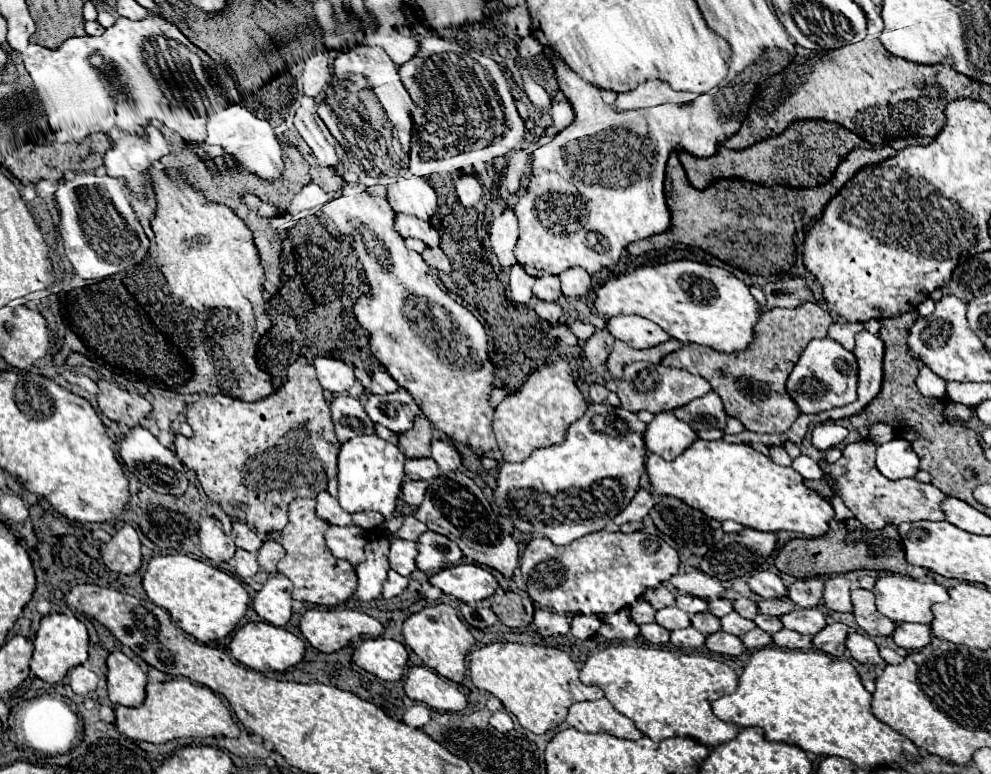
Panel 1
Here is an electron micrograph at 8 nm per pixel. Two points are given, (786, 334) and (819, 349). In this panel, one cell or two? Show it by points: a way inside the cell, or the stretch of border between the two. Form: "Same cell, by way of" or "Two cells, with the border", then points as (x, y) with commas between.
Two cells, with the border (801, 413), (800, 407), (788, 394), (786, 388), (788, 378), (794, 366), (798, 363), (802, 352), (806, 349), (808, 342), (825, 338), (827, 335)

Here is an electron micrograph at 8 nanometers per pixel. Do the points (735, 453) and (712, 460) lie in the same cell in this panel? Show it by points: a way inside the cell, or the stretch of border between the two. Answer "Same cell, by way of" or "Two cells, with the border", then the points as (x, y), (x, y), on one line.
Same cell, by way of (724, 461)

